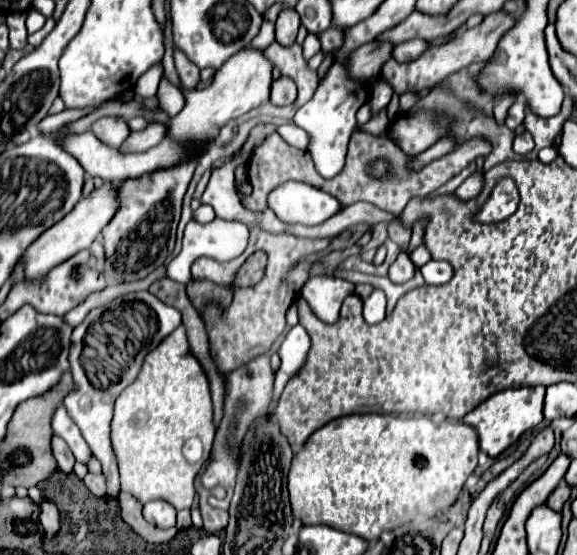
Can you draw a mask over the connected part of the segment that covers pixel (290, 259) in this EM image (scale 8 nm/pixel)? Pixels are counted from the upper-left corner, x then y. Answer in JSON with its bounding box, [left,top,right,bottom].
[193,229,329,373]

